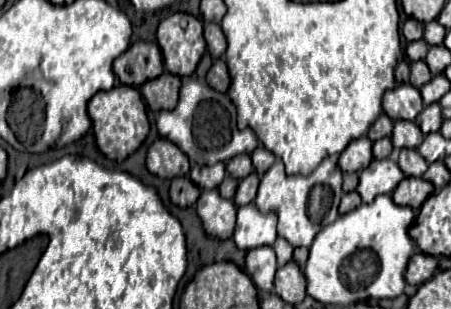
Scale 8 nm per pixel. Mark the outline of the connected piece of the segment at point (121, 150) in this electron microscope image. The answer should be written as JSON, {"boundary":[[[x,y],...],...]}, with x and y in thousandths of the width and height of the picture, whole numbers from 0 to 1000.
{"boundary":[[[259,275],[246,294],[220,294],[197,327],[197,379],[206,398],[206,437],[220,489],[251,521],[282,515],[326,443],[330,430],[330,385],[322,327],[308,301],[308,288],[295,288],[286,275]]]}

